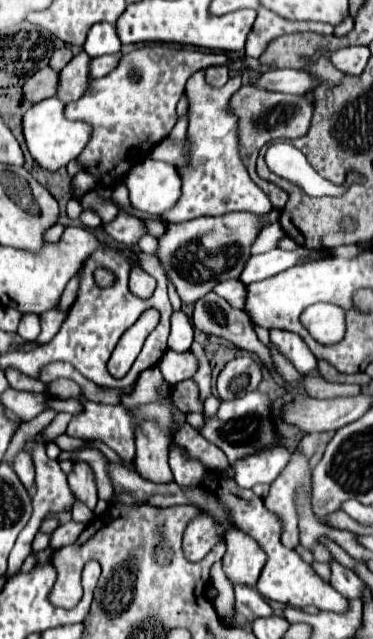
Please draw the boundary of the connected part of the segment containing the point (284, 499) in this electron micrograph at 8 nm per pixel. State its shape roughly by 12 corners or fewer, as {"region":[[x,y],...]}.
{"region":[[296,447],[264,505],[284,521],[282,543],[298,545],[298,493],[310,493],[310,463]]}

